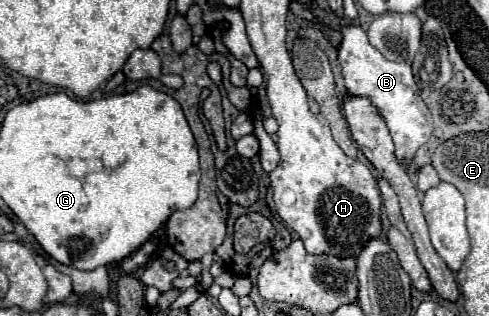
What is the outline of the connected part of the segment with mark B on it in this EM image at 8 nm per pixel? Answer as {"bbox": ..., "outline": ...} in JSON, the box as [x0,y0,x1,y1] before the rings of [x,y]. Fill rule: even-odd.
{"bbox":[338,24,432,168],"outline":[[[350,24],[342,30],[342,46],[338,52],[338,62],[342,68],[346,92],[350,96],[362,96],[372,102],[372,106],[378,108],[380,116],[384,118],[392,142],[394,142],[394,156],[396,160],[408,168],[416,150],[428,142],[432,136],[432,116],[426,108],[426,104],[418,96],[418,86],[412,76],[410,64],[404,62],[388,62],[370,46],[366,32],[358,24]]]}

